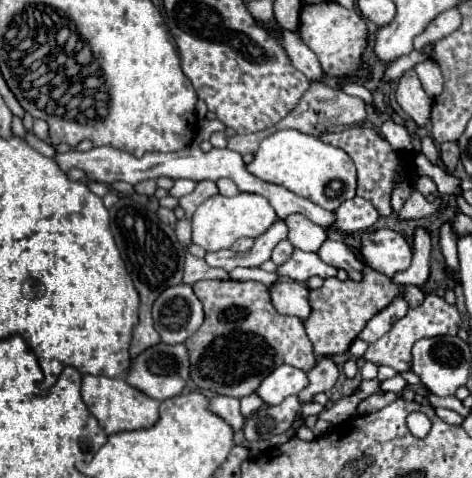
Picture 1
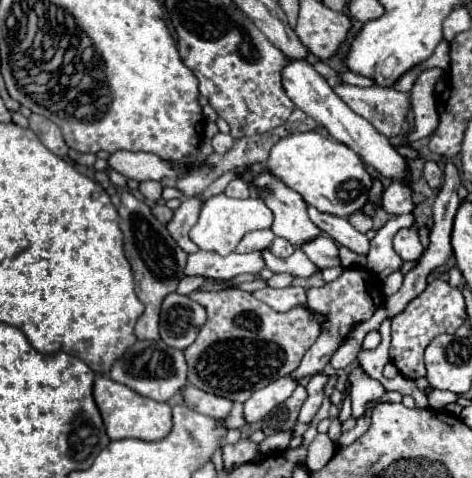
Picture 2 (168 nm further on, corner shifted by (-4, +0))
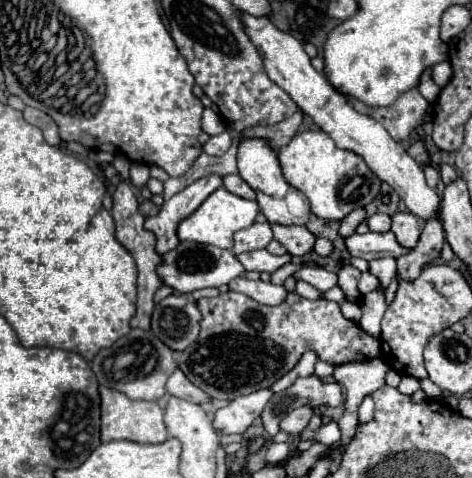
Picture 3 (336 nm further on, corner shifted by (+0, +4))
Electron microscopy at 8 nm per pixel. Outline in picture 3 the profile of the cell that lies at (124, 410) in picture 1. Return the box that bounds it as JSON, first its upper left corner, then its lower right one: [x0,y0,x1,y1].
[100,387,168,443]

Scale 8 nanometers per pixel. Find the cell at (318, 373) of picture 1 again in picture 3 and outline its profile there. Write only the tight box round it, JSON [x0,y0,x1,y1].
[280,405,314,435]

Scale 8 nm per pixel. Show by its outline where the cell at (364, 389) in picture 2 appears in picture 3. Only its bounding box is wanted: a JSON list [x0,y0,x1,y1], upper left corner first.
[332,359,388,461]

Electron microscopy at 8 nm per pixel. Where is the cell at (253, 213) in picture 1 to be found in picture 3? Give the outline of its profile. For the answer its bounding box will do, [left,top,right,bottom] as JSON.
[178,187,260,249]

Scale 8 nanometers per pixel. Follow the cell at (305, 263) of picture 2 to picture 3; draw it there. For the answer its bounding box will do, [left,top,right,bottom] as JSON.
[238,249,292,273]

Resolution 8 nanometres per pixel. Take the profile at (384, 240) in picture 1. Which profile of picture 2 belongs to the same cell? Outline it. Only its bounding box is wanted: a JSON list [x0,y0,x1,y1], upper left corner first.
[394,227,424,261]

